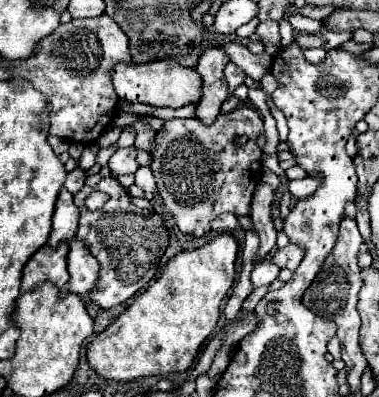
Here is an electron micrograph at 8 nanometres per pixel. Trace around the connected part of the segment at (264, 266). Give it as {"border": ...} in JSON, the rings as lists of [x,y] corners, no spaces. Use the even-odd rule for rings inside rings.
{"border":[[[260,262],[260,264],[256,264],[254,266],[254,270],[252,270],[252,286],[254,288],[260,288],[260,286],[268,286],[268,284],[272,284],[274,280],[276,280],[276,276],[278,276],[278,266],[276,264],[272,264],[272,262]]]}

